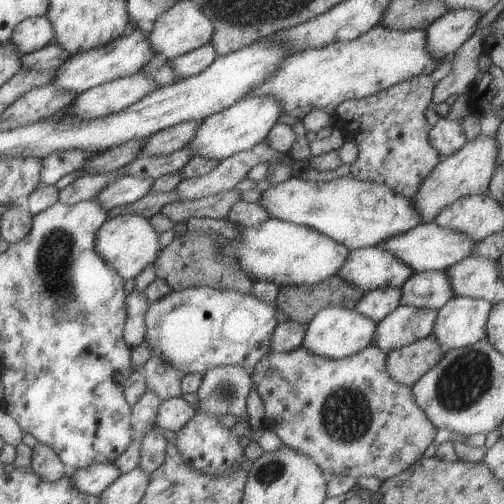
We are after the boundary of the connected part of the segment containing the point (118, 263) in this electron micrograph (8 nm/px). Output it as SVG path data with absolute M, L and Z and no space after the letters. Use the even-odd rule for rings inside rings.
M123 214L116 218L109 218L96 232L96 246L94 250L100 254L104 262L109 262L120 278L130 280L147 266L156 262L162 246L158 242L159 233L150 224L150 219L136 216L136 214Z

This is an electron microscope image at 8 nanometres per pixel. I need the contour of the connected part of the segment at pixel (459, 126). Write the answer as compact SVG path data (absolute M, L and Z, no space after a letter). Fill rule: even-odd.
M447 117L435 118L433 127L429 132L430 144L440 154L440 160L444 156L452 156L467 143L464 125L466 122L448 120Z

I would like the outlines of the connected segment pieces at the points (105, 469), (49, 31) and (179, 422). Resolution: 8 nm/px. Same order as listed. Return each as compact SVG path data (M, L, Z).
M92 463L83 469L73 469L70 471L72 486L75 486L84 494L90 496L100 496L105 488L108 488L122 472L116 468L115 463Z
M47 15L30 17L16 24L9 42L20 54L27 55L47 44L56 43L56 34Z
M180 398L161 400L157 414L157 430L178 432L184 428L195 413L195 406Z

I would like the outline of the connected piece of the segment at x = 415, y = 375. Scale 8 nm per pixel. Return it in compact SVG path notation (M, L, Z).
M434 336L421 338L408 346L388 353L386 366L394 382L412 387L443 357L443 350Z

